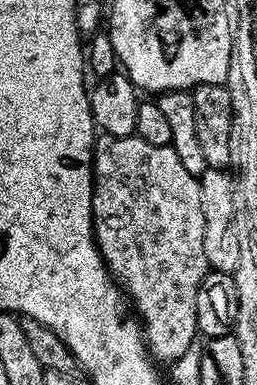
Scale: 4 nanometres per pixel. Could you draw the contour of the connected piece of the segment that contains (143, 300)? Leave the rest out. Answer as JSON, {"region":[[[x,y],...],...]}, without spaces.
{"region":[[[99,135],[95,138],[91,198],[93,199],[91,213],[95,216],[95,246],[99,249],[99,254],[103,256],[103,262],[107,264],[108,273],[111,274],[120,290],[129,298],[130,304],[133,306],[134,312],[141,322],[148,353],[159,363],[162,363],[162,361],[166,361],[166,363],[176,361],[182,355],[184,348],[193,341],[191,329],[193,333],[193,330],[196,328],[195,308],[197,307],[197,291],[209,272],[209,266],[205,259],[205,211],[201,207],[199,178],[189,175],[189,171],[185,171],[185,167],[181,164],[181,159],[177,159],[177,151],[172,149],[170,145],[153,147],[153,143],[145,143],[145,139],[137,136],[109,137]]]}

